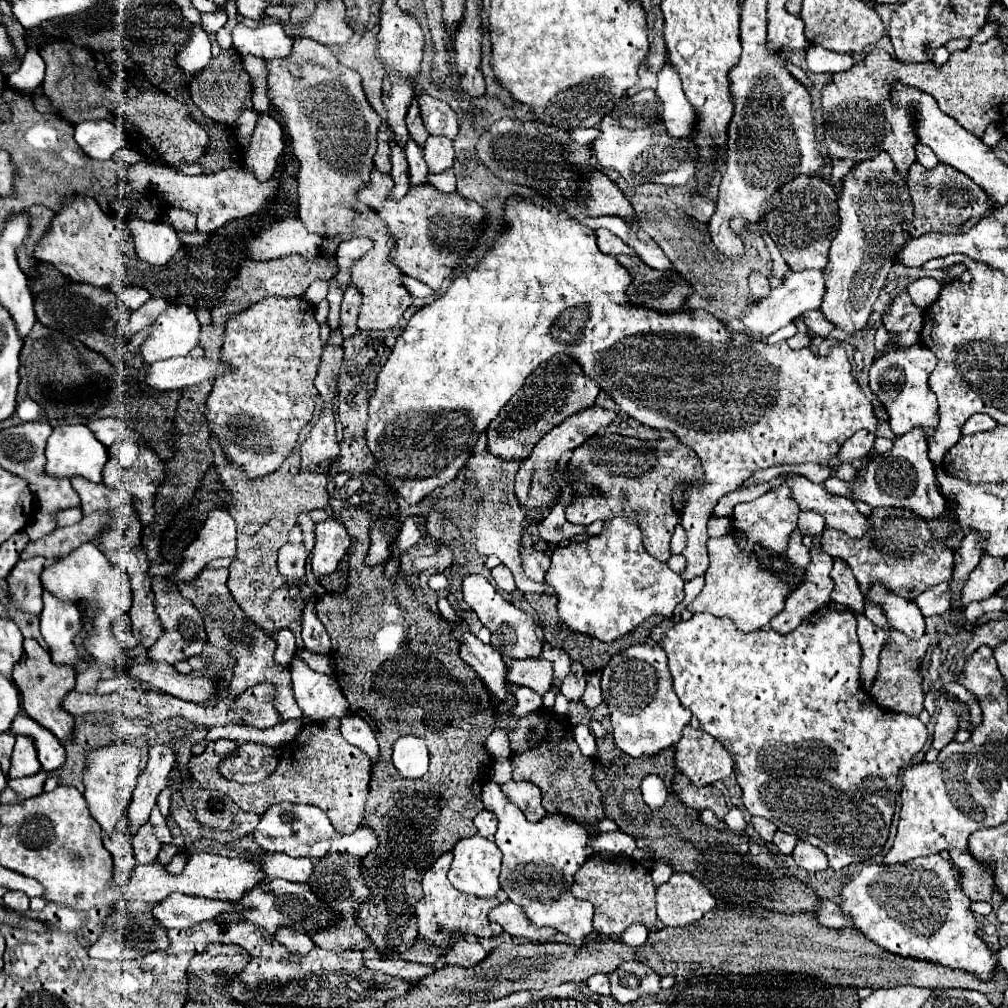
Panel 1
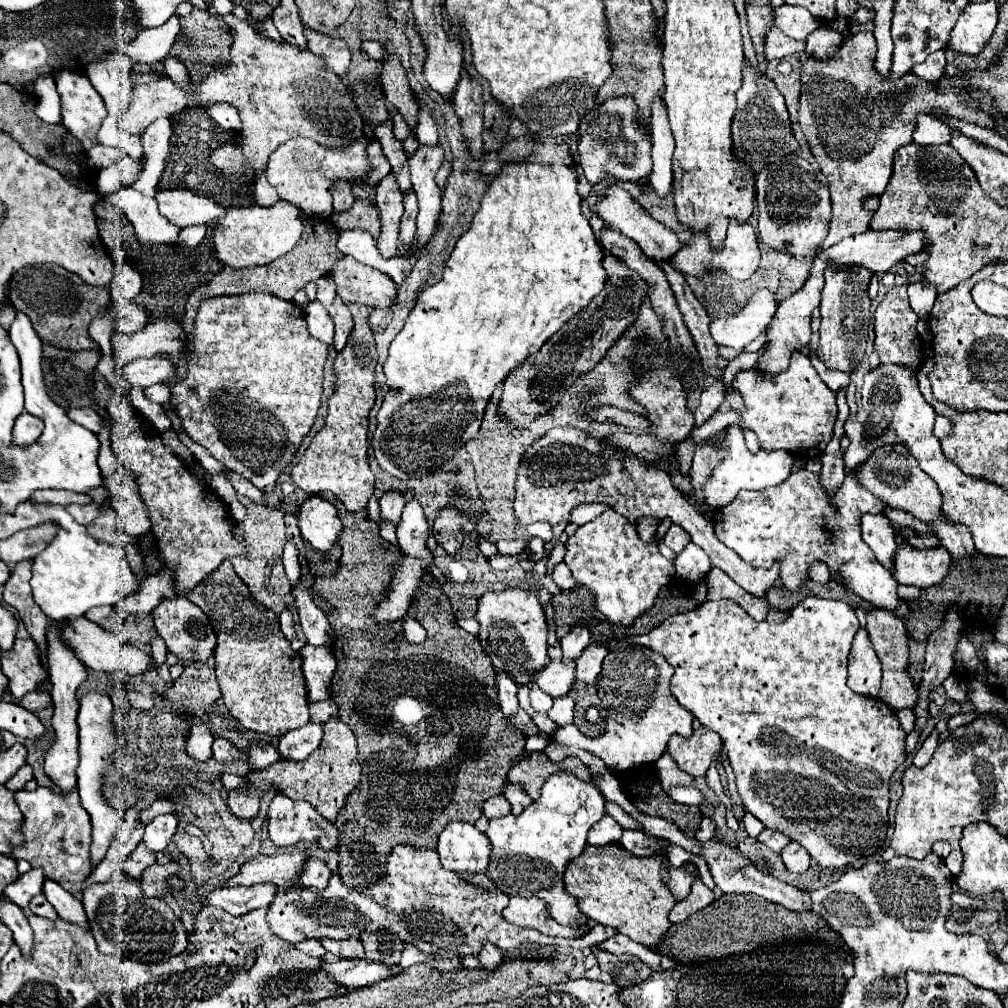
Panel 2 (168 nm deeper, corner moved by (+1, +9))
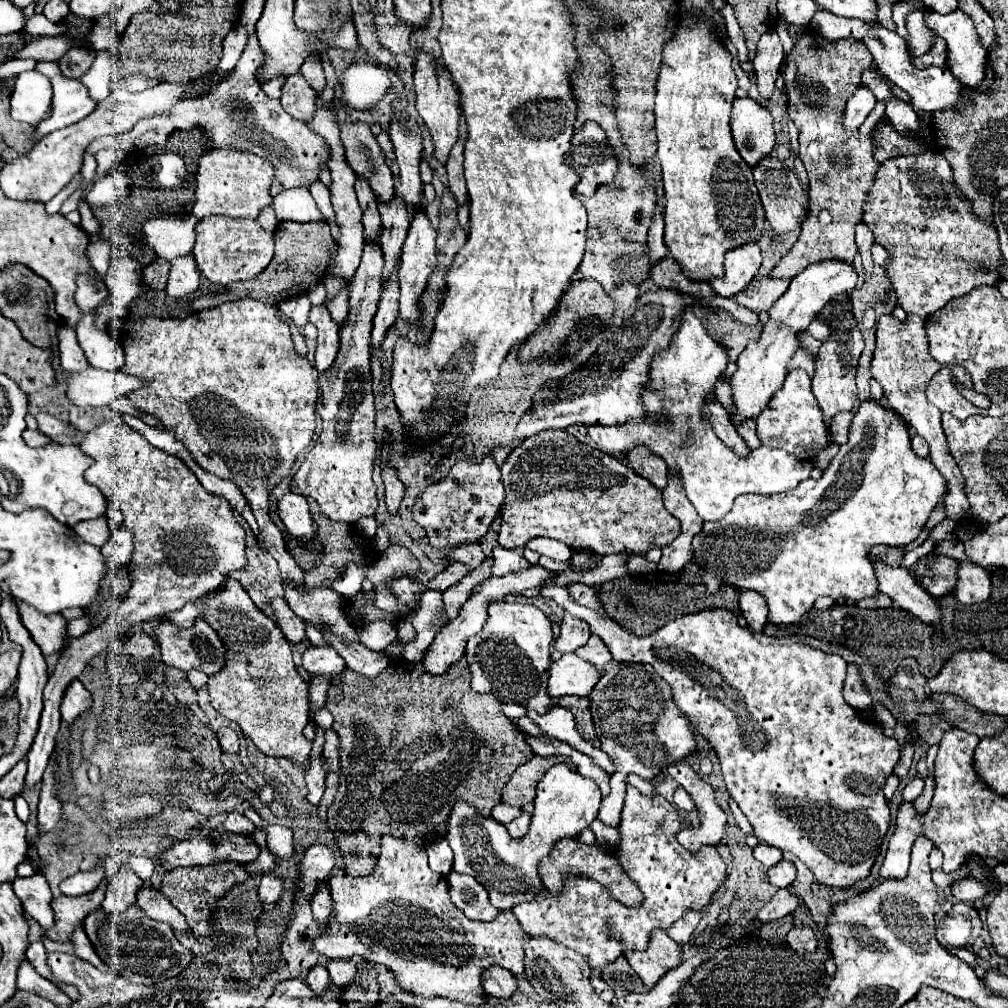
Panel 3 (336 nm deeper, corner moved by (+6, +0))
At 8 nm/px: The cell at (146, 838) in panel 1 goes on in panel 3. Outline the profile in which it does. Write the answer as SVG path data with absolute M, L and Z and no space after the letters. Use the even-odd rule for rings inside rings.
M122 866L120 872L112 878L108 884L106 900L104 900L104 910L112 914L124 912L128 906L136 902L136 892L142 886L142 880L136 876L136 872L128 866Z

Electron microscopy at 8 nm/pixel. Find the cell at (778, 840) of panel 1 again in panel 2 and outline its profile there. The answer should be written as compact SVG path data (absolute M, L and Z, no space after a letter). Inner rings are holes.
M763 829L757 839L775 853L781 853L781 849L789 843L789 839L783 833L777 833L777 831L771 831L771 829Z

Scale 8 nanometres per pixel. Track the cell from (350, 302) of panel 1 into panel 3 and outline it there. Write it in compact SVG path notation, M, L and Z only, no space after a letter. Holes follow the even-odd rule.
M312 306L310 312L310 322L316 324L318 328L318 348L316 348L316 370L324 372L326 368L332 366L336 352L340 346L340 328L332 318L328 318L328 308L326 306Z

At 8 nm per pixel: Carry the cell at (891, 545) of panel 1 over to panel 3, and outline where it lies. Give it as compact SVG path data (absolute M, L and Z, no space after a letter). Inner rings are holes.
M936 554L936 562L932 562L932 578L918 578L916 582L920 586L924 586L924 590L928 590L928 594L932 594L936 598L944 596L954 590L956 568L958 568L958 560Z

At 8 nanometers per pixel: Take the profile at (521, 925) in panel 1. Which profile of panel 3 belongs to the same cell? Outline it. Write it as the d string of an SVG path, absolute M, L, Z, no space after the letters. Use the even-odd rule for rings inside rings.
M634 786L626 788L622 808L620 846L614 850L628 876L644 892L644 902L638 908L626 908L614 900L608 890L590 878L568 878L560 894L544 890L532 902L514 906L512 912L520 928L534 938L548 938L582 956L588 956L590 968L602 970L626 950L644 950L650 932L670 928L688 908L704 910L714 892L724 890L726 864L712 846L702 846L698 852L688 852L676 840L676 834L688 828L688 822L678 816L664 796L646 798Z

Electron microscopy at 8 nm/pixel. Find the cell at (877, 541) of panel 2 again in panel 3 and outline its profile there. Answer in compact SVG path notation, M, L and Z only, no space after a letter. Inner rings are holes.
M874 560L876 578L880 582L878 590L888 594L898 608L912 612L926 624L938 626L940 610L934 598L912 578L912 572L906 568L892 568L882 560Z

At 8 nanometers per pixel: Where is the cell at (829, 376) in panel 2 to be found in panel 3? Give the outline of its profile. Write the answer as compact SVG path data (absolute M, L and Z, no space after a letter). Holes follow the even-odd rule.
M844 412L844 414L836 414L836 418L832 418L832 434L830 440L836 444L844 444L848 440L848 428L850 428L850 420L852 420L852 412Z

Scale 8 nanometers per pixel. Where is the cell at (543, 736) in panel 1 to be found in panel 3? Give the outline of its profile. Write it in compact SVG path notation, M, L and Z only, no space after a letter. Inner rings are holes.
M534 756L530 762L518 766L512 774L512 780L508 780L508 784L504 786L502 802L516 808L524 808L532 804L532 800L536 798L536 784L540 782L542 774L546 774L552 768L552 764L560 764L560 762L568 764L574 770L574 764L566 756L552 756L552 758Z

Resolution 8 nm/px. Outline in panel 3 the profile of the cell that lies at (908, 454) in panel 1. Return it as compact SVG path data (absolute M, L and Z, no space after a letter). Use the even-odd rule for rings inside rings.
M972 562L958 564L958 582L956 582L956 598L962 604L984 602L990 596L990 574Z

